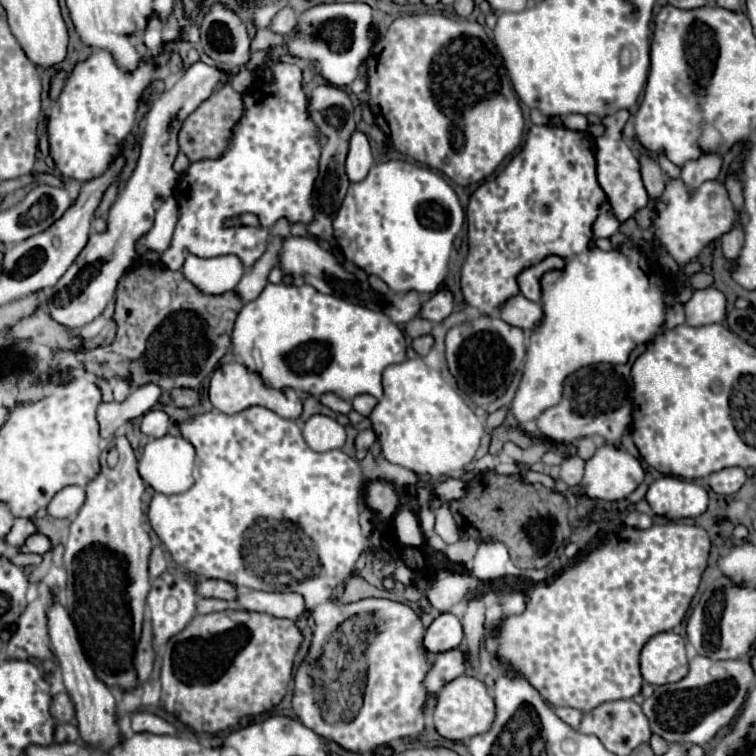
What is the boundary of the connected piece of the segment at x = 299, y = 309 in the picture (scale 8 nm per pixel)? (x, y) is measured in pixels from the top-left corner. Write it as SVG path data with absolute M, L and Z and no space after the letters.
M267 284L257 300L247 302L235 320L233 330L233 352L243 358L243 362L255 370L253 350L259 350L263 360L261 376L271 388L297 388L313 396L325 392L335 392L343 400L353 400L359 394L371 394L375 398L383 396L381 374L387 366L403 362L405 356L405 336L385 316L383 312L373 312L361 308L359 304L349 304L347 300L337 300L335 296L325 296L313 286L287 286L287 284Z

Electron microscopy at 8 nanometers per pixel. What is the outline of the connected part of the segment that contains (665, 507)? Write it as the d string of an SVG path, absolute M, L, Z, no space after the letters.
M663 476L655 480L645 500L655 514L677 518L697 518L707 510L707 492L703 486L691 480L681 480L675 476Z

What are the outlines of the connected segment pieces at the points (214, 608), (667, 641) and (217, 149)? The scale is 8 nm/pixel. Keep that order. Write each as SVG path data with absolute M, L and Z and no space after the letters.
M199 598L197 600L197 612L199 614L211 614L211 612L221 612L227 610L229 602L217 600L217 598Z
M675 632L653 636L641 650L641 674L653 686L677 682L689 672L685 640Z
M225 84L221 90L217 90L209 100L205 100L181 126L179 130L179 148L181 152L191 160L203 160L203 158L219 158L227 144L229 144L229 136L231 136L231 128L235 126L235 122L239 120L243 112L243 102L241 102L241 94L233 92L233 88L229 84Z

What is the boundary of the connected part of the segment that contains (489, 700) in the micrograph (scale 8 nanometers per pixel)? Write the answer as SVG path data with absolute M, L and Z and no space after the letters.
M459 676L443 686L437 694L437 708L435 708L435 728L443 738L449 740L467 740L477 734L489 732L495 720L495 700L489 688L473 676Z

